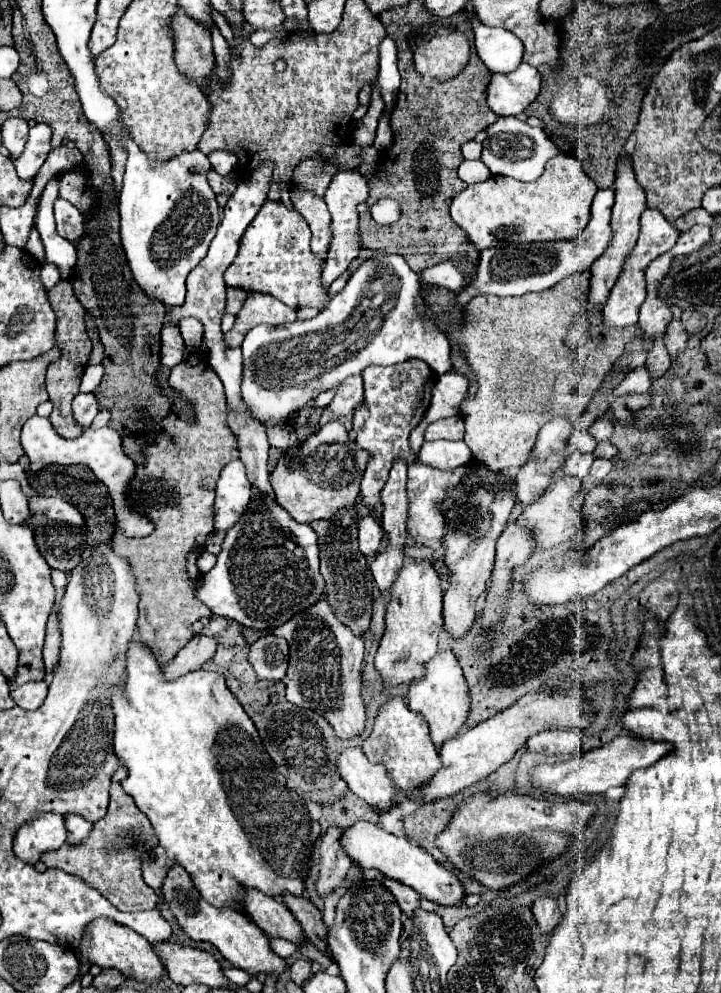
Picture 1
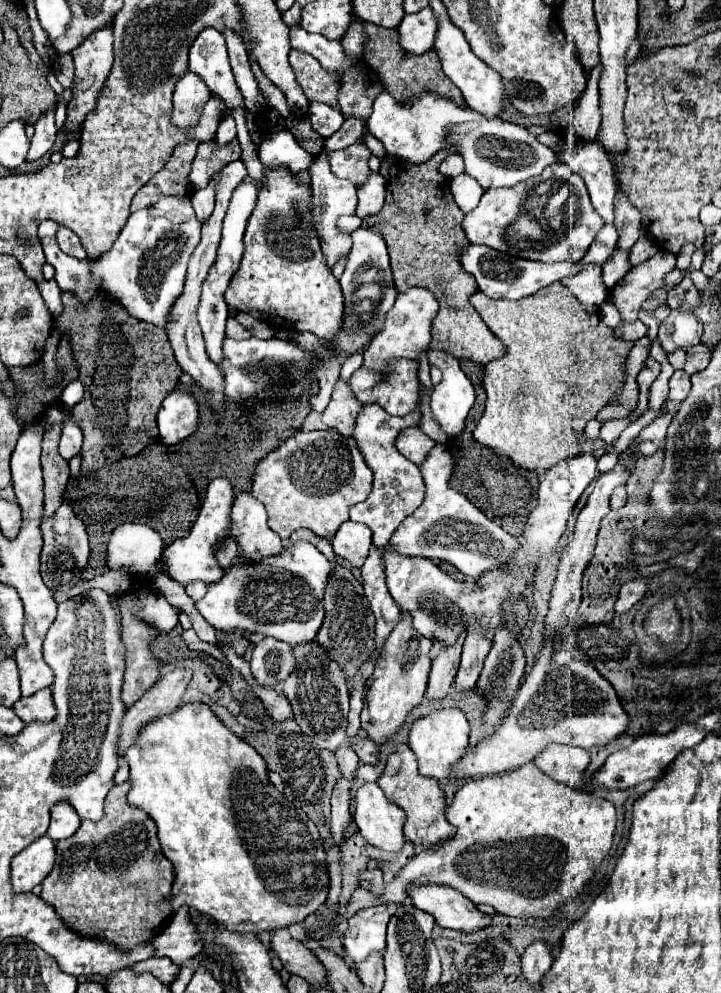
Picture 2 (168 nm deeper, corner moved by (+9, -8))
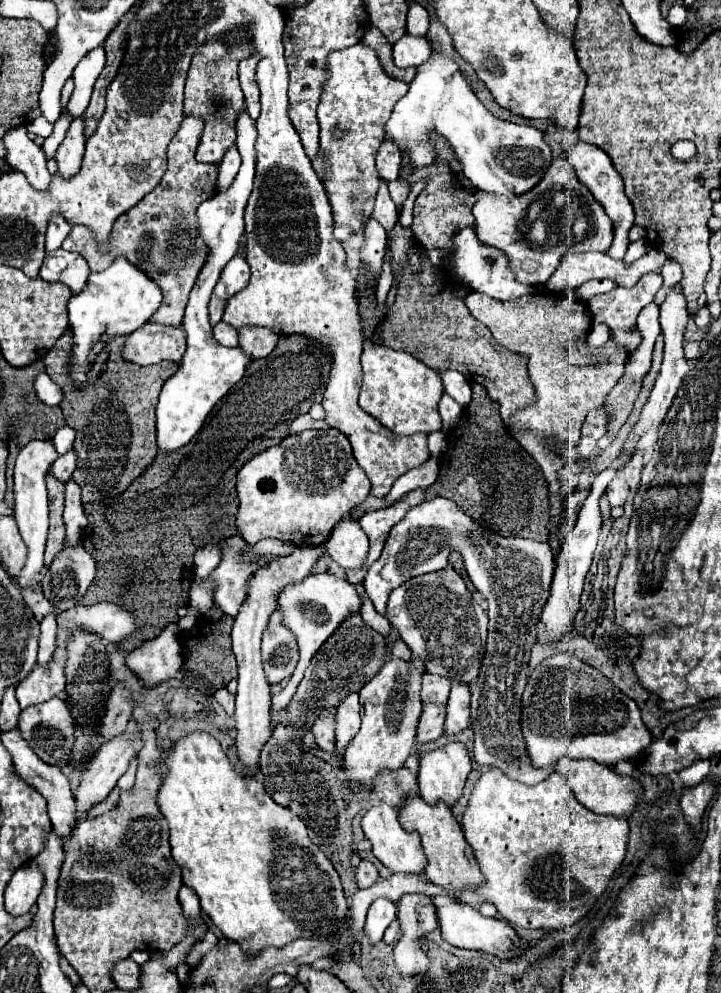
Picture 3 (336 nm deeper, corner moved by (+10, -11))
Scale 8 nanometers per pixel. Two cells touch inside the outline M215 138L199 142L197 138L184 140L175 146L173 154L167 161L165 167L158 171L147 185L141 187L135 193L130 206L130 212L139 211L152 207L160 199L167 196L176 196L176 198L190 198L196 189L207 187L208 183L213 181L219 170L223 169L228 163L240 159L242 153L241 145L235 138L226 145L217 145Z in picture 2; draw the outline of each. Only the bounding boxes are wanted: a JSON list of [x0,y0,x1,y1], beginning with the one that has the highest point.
[[130,138,199,212],[189,138,241,189]]

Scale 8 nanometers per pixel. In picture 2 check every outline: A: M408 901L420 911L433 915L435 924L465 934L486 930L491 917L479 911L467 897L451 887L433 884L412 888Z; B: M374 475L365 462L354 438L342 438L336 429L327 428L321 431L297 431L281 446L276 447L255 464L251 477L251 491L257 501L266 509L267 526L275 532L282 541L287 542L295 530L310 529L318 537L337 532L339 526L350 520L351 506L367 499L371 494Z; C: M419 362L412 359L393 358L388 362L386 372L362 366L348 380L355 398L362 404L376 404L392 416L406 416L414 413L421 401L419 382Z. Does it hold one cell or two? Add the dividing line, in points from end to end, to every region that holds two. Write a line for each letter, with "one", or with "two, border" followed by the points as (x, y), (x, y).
A: one
B: one
C: one

